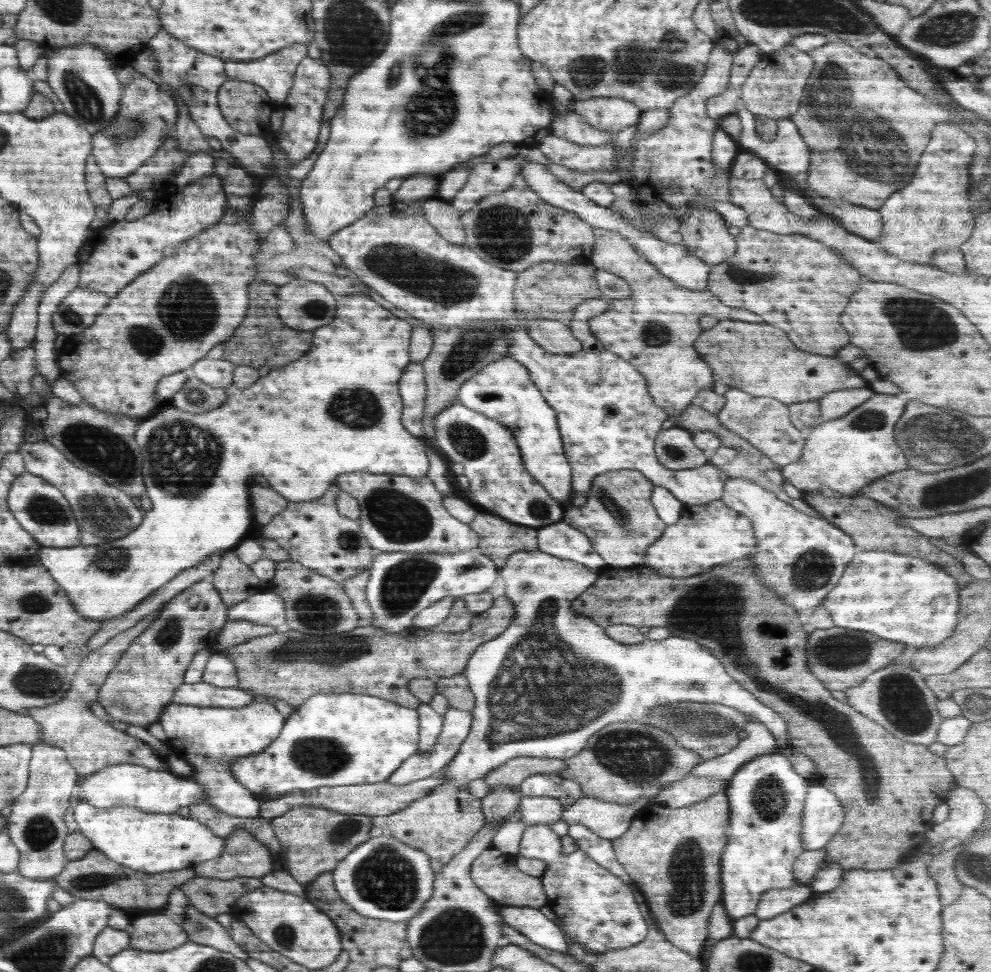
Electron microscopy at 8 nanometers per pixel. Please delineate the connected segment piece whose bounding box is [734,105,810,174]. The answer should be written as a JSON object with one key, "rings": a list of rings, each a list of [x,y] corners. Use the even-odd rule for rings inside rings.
{"rings":[[[739,105],[734,114],[736,114],[741,122],[741,133],[735,139],[741,149],[756,154],[758,158],[761,158],[768,164],[770,169],[775,169],[777,172],[784,171],[796,174],[808,170],[808,166],[810,166],[810,147],[802,139],[798,127],[789,117],[778,119],[776,137],[765,141],[756,133],[756,115],[754,113],[748,111],[744,106]]]}

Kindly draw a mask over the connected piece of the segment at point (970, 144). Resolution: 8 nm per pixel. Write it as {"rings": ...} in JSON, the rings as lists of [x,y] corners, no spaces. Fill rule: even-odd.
{"rings":[[[958,123],[940,124],[934,132],[932,132],[932,142],[926,146],[922,160],[904,188],[900,188],[898,192],[892,193],[886,202],[879,208],[880,216],[882,216],[882,233],[880,237],[872,240],[878,244],[883,252],[897,258],[897,260],[905,261],[913,264],[932,267],[933,257],[940,251],[940,248],[959,248],[968,240],[975,224],[975,215],[970,212],[970,161],[974,155],[974,138],[968,136],[968,132],[964,132]]]}

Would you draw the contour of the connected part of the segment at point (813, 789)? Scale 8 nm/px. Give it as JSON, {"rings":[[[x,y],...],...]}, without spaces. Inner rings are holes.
{"rings":[[[820,783],[809,784],[802,810],[802,850],[820,850],[842,827],[845,813],[837,797]]]}

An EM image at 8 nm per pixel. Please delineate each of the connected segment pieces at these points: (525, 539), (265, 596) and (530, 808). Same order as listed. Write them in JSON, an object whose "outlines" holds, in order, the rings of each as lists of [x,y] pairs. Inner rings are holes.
{"outlines":[[[[480,509],[469,522],[469,528],[479,537],[478,550],[489,556],[499,569],[511,554],[537,549],[536,529],[522,527]]],[[[272,590],[259,591],[228,608],[228,620],[249,620],[256,624],[284,628],[284,599]]],[[[551,797],[520,798],[519,810],[522,821],[527,826],[535,824],[552,825],[563,816],[562,806]]]]}

